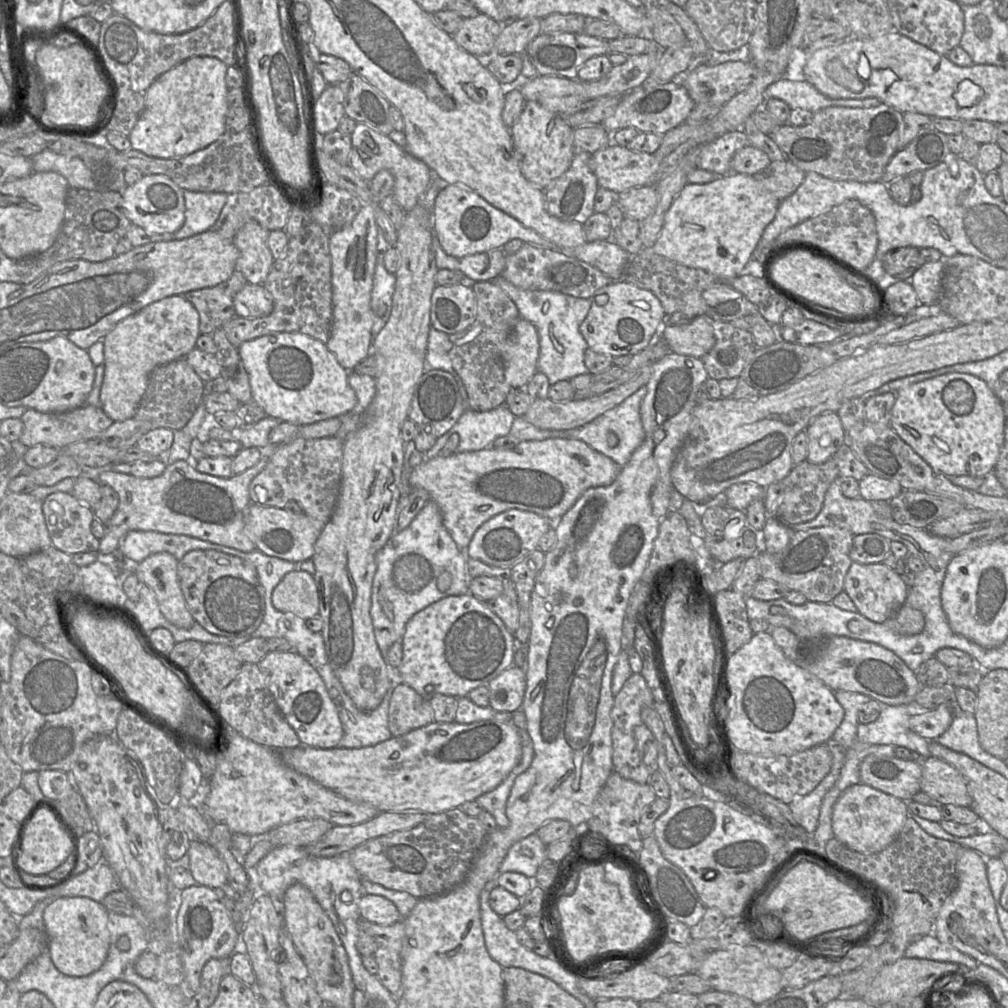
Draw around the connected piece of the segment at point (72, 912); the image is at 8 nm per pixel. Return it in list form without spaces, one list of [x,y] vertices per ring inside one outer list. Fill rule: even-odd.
[[[60,897],[43,912],[48,950],[54,966],[64,975],[83,977],[104,964],[110,948],[109,912],[100,902],[87,897]]]

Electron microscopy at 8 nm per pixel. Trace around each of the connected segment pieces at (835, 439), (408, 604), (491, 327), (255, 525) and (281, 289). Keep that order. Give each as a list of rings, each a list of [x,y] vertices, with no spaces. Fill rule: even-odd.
[[[834,411],[815,417],[805,431],[808,437],[807,461],[813,464],[826,462],[847,441],[841,419]]]
[[[429,500],[410,525],[395,532],[376,556],[376,572],[372,581],[370,615],[372,618],[375,640],[384,658],[391,645],[403,638],[406,624],[419,611],[430,604],[448,596],[464,595],[469,593],[470,576],[467,570],[466,552],[460,549],[443,525],[439,507],[433,500]],[[443,571],[448,571],[452,582],[448,590],[442,592],[437,588],[437,579]],[[386,602],[392,604],[390,611]]]
[[[493,281],[475,282],[472,286],[477,302],[477,314],[470,327],[449,335],[449,357],[466,388],[469,408],[484,412],[505,405],[511,386],[506,382],[501,358],[502,344],[520,318],[511,298]]]
[[[251,503],[247,509],[248,537],[256,549],[268,556],[274,556],[290,562],[311,559],[314,545],[324,526],[318,525],[304,512],[296,514],[286,508],[261,506]]]
[[[316,222],[304,226],[299,234],[289,237],[283,256],[274,259],[271,269],[264,280],[264,288],[272,295],[274,308],[271,314],[259,318],[246,318],[235,316],[227,321],[222,329],[228,340],[236,348],[245,341],[277,332],[298,332],[306,334],[326,344],[330,338],[332,325],[332,283],[331,283],[331,257],[329,251],[329,236]]]

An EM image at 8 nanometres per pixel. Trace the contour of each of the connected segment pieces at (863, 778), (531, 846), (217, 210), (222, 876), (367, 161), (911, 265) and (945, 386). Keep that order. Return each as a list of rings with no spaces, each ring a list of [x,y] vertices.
[[[868,755],[859,768],[860,781],[904,801],[921,791],[921,764],[912,760]]]
[[[537,833],[514,843],[499,867],[499,873],[517,872],[534,879],[538,868],[547,859],[546,847]]]
[[[184,190],[185,221],[174,233],[174,239],[184,239],[212,229],[223,209],[228,194]]]
[[[192,840],[187,855],[190,871],[199,885],[217,889],[228,883],[227,866],[212,846]]]
[[[358,122],[350,134],[351,151],[349,165],[363,180],[370,182],[375,174],[386,169],[394,177],[392,195],[403,211],[411,210],[419,202],[419,196],[430,182],[430,168],[421,160],[409,154],[388,136],[378,133],[368,125]]]
[[[906,246],[900,248],[894,248],[889,250],[883,257],[883,268],[890,277],[889,282],[897,282],[899,280],[910,281],[912,275],[926,263],[920,256],[920,248],[913,246]]]
[[[947,373],[912,383],[896,392],[890,426],[931,468],[946,476],[985,477],[995,467],[1004,444],[1006,414],[985,381],[967,373]]]

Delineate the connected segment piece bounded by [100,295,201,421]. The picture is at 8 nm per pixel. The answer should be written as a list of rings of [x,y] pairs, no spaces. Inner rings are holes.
[[[183,295],[153,302],[120,321],[104,338],[104,380],[101,408],[113,421],[133,418],[148,386],[151,372],[185,358],[199,337],[199,313]]]

